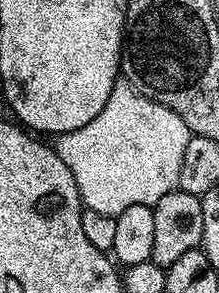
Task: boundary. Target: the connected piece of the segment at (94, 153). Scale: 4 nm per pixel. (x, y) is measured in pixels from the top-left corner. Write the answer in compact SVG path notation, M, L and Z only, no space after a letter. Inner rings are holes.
M129 82L115 84L112 94L108 94L108 102L104 102L104 110L88 122L88 126L80 126L80 130L61 133L52 147L57 152L60 162L72 170L72 178L76 178L78 192L82 195L82 203L92 210L100 210L100 214L118 216L128 206L140 206L158 203L164 194L178 188L180 168L184 163L184 150L188 147L191 131L168 106L148 98L144 93L136 91Z

